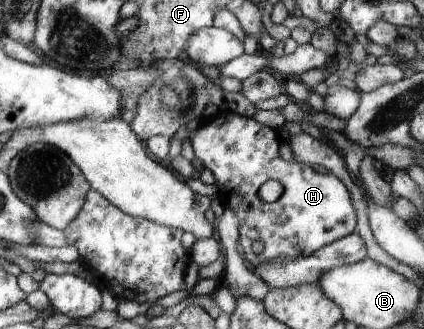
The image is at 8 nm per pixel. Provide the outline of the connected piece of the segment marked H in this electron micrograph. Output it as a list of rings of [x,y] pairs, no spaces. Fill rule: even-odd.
[[[218,111],[207,118],[203,125],[199,125],[190,139],[194,157],[197,157],[216,179],[217,197],[223,203],[223,207],[230,207],[237,214],[238,247],[244,259],[253,269],[280,258],[293,261],[300,257],[307,257],[317,252],[318,249],[325,248],[327,244],[357,231],[355,209],[351,204],[345,184],[330,171],[316,173],[310,165],[281,159],[279,146],[284,141],[279,136],[279,130],[271,129],[270,126],[258,122],[254,117],[246,118],[233,112]],[[269,179],[279,181],[284,187],[284,192],[277,201],[272,203],[265,202],[259,196],[259,187]],[[255,241],[263,243],[263,251],[258,255],[251,250],[251,245]]]

